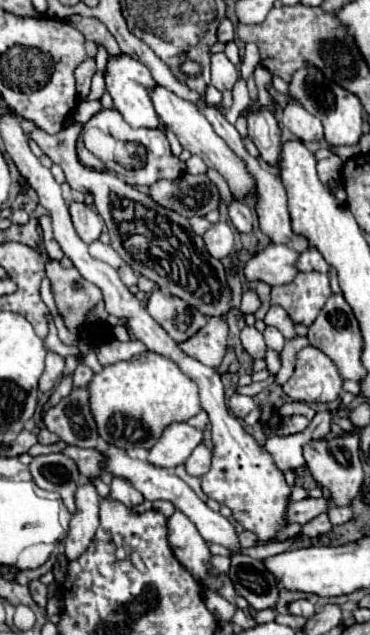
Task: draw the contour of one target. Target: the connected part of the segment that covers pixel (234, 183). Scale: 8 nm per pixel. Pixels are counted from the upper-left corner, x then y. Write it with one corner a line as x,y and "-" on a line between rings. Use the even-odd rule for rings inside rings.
157,86
155,92
151,94
151,98
153,98
155,112
157,112
159,118
165,122
167,130
171,130
171,132
179,138
179,142
181,142
181,146
183,146
185,150
189,150
191,154
199,156
199,158
207,164
207,168
217,170
217,172
227,180
229,190
231,190
231,194
233,194
235,198
247,198
247,196
253,196
253,194
255,194
255,180
253,180
253,176
247,172
245,162
225,144
225,140
221,140
221,138
215,134
215,130
211,128
211,124
207,122
207,118
199,112
199,108
197,108
195,104
177,98
173,92
169,92
169,90
163,88
163,86

